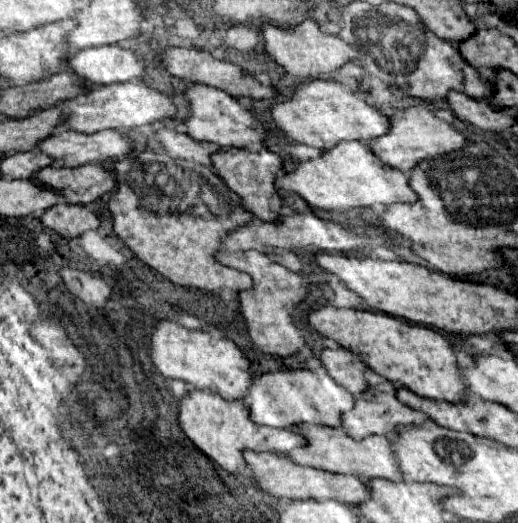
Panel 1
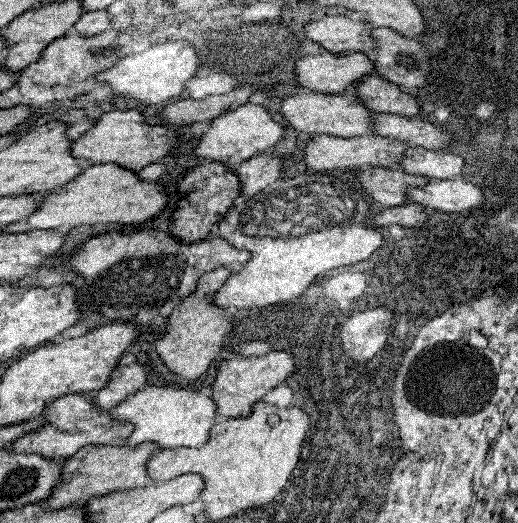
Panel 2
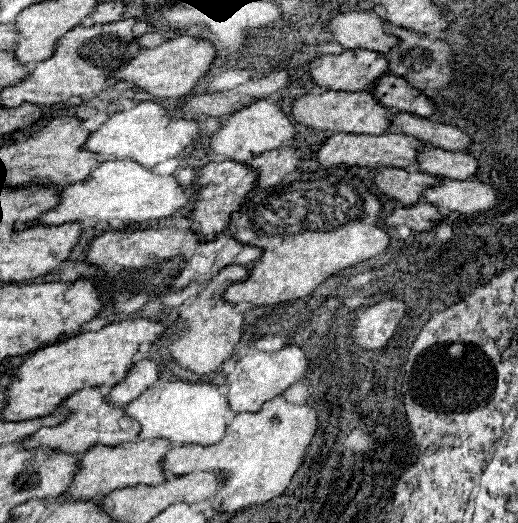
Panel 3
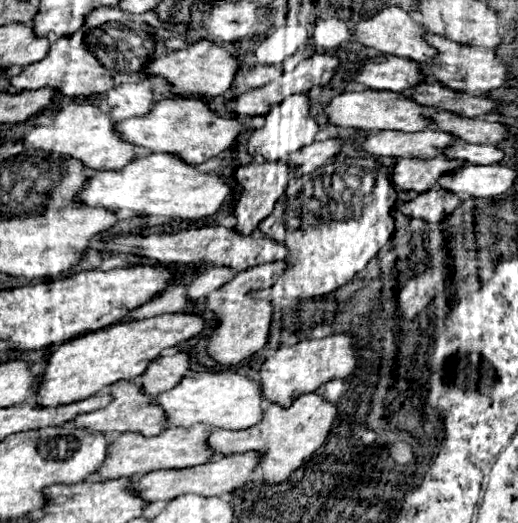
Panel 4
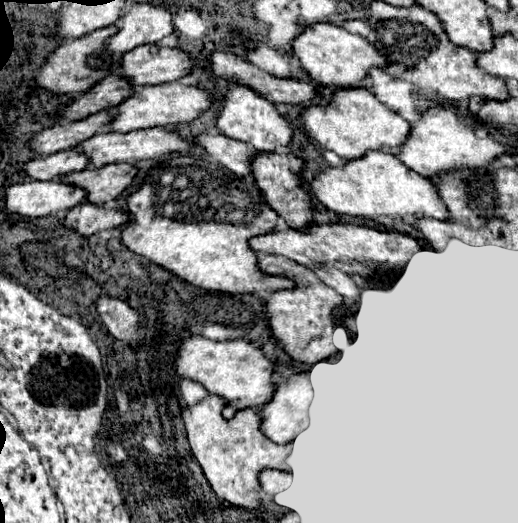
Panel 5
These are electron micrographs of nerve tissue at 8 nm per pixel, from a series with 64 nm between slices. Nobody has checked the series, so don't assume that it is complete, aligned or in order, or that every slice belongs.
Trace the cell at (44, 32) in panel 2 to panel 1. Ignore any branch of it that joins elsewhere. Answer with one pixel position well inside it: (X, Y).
(443, 12)

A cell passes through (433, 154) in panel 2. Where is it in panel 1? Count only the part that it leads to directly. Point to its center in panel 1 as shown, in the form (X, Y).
(23, 166)

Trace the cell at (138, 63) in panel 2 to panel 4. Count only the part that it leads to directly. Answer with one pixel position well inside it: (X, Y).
(206, 71)

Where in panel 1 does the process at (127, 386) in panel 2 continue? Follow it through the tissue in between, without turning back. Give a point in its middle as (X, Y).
(347, 369)

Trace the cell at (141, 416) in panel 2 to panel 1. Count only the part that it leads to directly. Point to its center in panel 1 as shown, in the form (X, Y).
(280, 399)

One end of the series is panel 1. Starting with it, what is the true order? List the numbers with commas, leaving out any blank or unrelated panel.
1, 4, 5, 3, 2

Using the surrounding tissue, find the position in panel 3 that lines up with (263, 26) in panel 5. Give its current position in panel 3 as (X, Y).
(252, 36)

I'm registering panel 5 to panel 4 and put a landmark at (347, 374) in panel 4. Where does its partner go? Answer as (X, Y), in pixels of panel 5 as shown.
(166, 374)

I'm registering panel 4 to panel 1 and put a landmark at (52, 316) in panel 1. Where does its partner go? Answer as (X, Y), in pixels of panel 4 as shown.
(473, 313)

